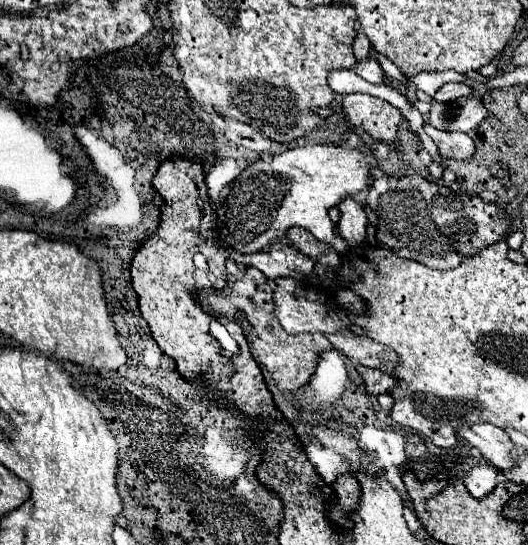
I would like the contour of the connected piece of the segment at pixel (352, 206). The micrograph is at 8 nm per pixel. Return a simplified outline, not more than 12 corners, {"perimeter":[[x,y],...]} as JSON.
{"perimeter":[[345,197],[339,205],[339,235],[361,245],[367,231],[363,207]]}

